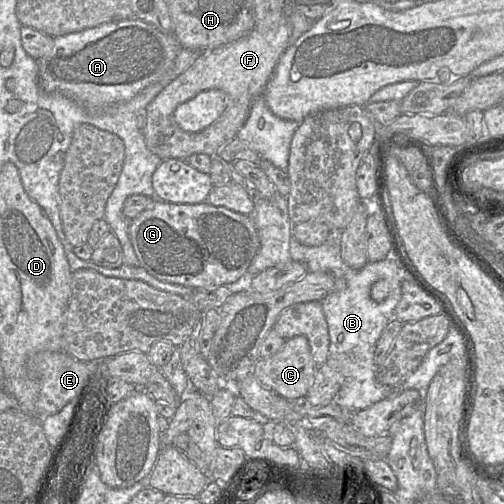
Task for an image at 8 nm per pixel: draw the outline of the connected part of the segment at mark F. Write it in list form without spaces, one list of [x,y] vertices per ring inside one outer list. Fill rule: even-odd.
[[[286,20],[271,31],[261,32],[255,28],[237,41],[200,51],[199,57],[145,108],[146,124],[143,134],[150,151],[162,160],[186,160],[193,154],[215,157],[219,147],[236,138],[246,122],[253,102],[262,96],[280,57],[288,47],[289,35]],[[211,89],[218,89],[226,94],[228,105],[225,112],[216,122],[200,132],[181,130],[173,119],[176,108],[198,93]]]

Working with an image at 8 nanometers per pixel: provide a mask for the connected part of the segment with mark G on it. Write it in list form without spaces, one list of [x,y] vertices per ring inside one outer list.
[[[154,199],[147,209],[129,221],[128,235],[138,267],[162,282],[195,289],[215,288],[237,281],[246,273],[260,247],[259,235],[251,216],[207,202],[175,204]]]

